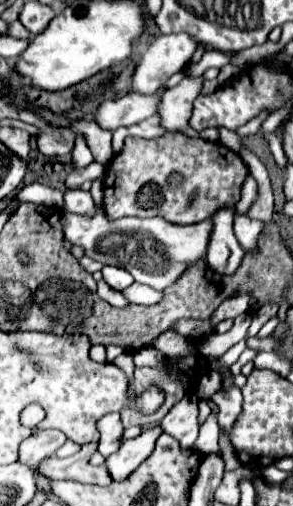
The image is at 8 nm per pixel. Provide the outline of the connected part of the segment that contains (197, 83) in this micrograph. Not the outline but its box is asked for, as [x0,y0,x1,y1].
[157,77,203,137]

